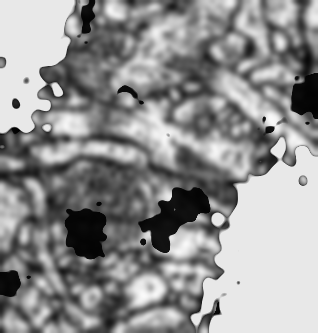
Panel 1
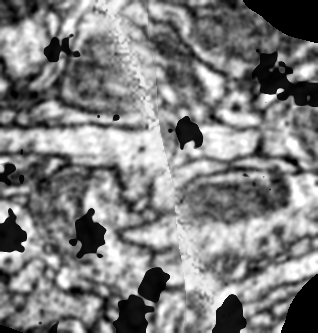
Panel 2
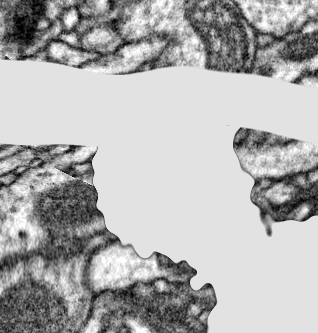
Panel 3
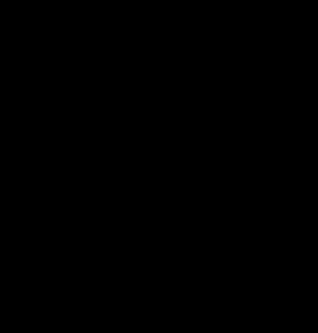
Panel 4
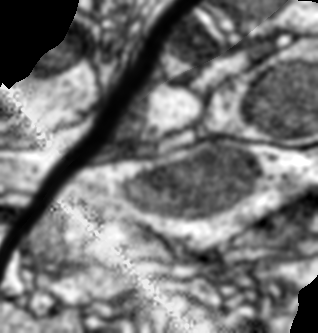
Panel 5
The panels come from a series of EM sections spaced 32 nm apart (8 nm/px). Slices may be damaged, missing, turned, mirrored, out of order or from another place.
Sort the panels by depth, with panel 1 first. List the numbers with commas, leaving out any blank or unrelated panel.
1, 2, 3, 5

